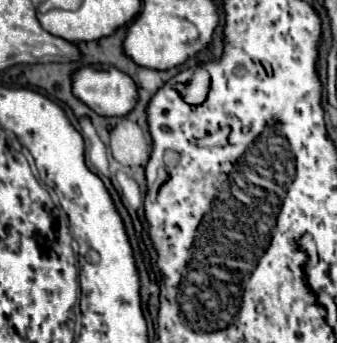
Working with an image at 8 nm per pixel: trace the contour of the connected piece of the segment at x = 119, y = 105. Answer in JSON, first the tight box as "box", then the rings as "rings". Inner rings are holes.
{"box":[73,66,137,116],"rings":[[[83,66],[73,74],[73,94],[101,116],[127,116],[137,100],[133,78],[113,66]]]}

